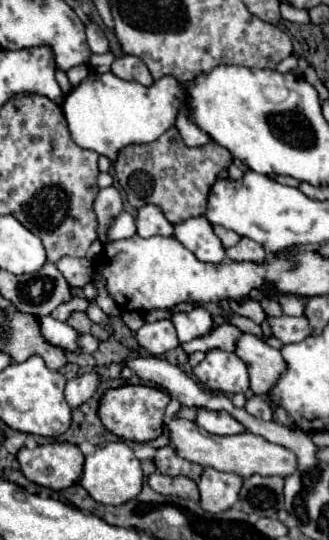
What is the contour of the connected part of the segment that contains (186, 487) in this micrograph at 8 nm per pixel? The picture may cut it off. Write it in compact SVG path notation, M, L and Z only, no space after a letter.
M152 472L148 476L148 484L154 492L166 494L166 496L178 496L178 498L190 498L198 500L198 488L196 482L186 476L164 476L160 472Z

